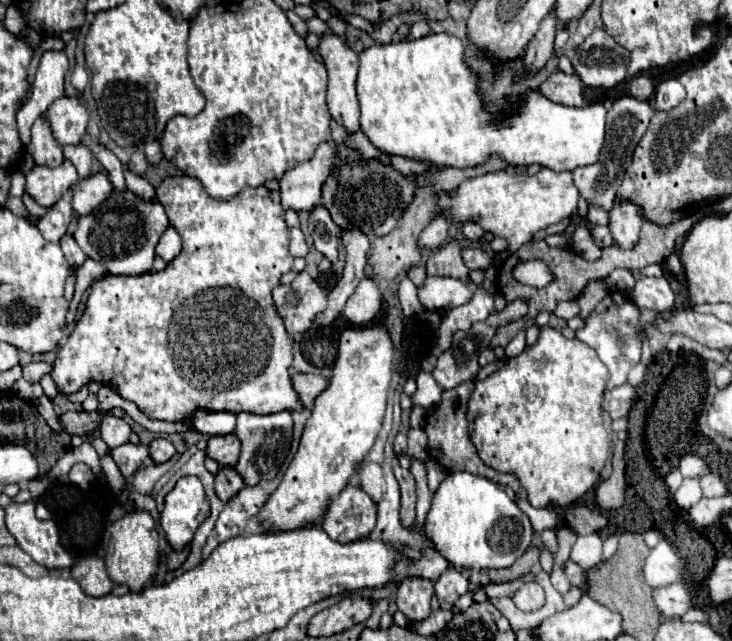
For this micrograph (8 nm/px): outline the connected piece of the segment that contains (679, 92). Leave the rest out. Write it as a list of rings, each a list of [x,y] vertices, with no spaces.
[[[668,79],[668,81],[662,81],[658,87],[656,87],[656,93],[654,93],[654,105],[658,111],[670,111],[672,107],[678,107],[682,101],[684,101],[684,87],[680,85],[678,79]]]

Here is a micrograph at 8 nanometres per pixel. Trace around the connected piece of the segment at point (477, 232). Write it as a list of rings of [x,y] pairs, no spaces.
[[[468,221],[468,223],[464,223],[464,229],[462,229],[462,235],[466,237],[466,239],[480,239],[482,235],[484,235],[484,231],[482,231],[482,227],[478,225],[478,223],[472,223],[472,221]]]

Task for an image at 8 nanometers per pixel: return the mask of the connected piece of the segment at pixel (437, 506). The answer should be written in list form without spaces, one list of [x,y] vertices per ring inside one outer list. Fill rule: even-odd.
[[[448,473],[432,497],[426,533],[434,547],[456,569],[502,569],[526,553],[532,525],[516,503],[494,481],[472,473]]]

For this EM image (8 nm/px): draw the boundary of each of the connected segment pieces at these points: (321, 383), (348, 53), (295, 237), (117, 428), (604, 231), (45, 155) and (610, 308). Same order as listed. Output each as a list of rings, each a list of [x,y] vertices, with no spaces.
[[[292,373],[292,385],[304,407],[312,407],[316,395],[328,387],[328,377],[314,373]]]
[[[336,35],[322,37],[318,51],[324,57],[324,63],[328,69],[328,107],[330,107],[330,113],[348,133],[356,133],[360,129],[358,99],[356,99],[356,89],[354,89],[356,73],[358,73],[358,55],[352,49],[348,49],[346,43]]]
[[[290,229],[290,255],[292,257],[306,257],[308,243],[302,229]]]
[[[110,413],[102,417],[100,437],[106,441],[106,445],[108,445],[110,449],[128,443],[130,433],[132,433],[132,429],[130,429],[130,425],[128,425],[124,419],[118,419],[118,417],[110,415]]]
[[[596,225],[592,229],[591,235],[601,249],[613,245],[613,239],[608,226]]]
[[[42,113],[36,123],[32,125],[32,139],[26,147],[26,151],[32,155],[36,165],[46,165],[46,167],[58,167],[64,161],[62,147],[54,139],[50,123],[46,113]]]
[[[610,293],[602,305],[598,305],[590,317],[586,319],[584,329],[576,331],[576,339],[580,339],[582,343],[586,343],[588,347],[592,347],[598,357],[602,359],[602,363],[608,367],[610,371],[610,381],[608,383],[626,383],[628,371],[640,361],[640,353],[642,353],[642,337],[638,335],[638,307],[634,303],[630,303],[630,299],[622,293]]]

